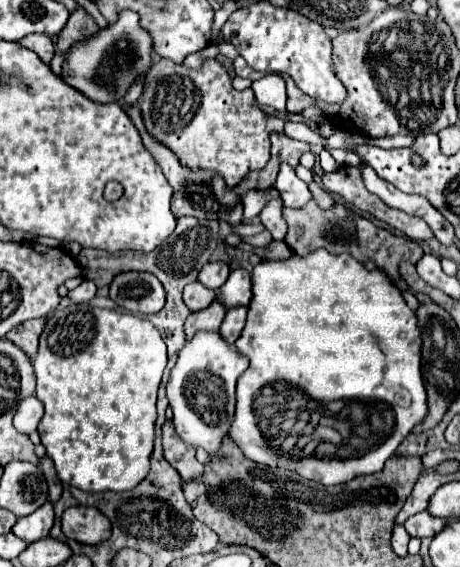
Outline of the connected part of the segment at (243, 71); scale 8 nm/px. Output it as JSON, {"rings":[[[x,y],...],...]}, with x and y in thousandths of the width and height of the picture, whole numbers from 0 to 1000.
{"rings":[[[513,101],[513,104],[509,104],[509,122],[513,122],[513,132],[517,132],[517,136],[539,136],[539,139],[548,139],[548,143],[574,136],[570,129],[552,125],[526,101]]]}

